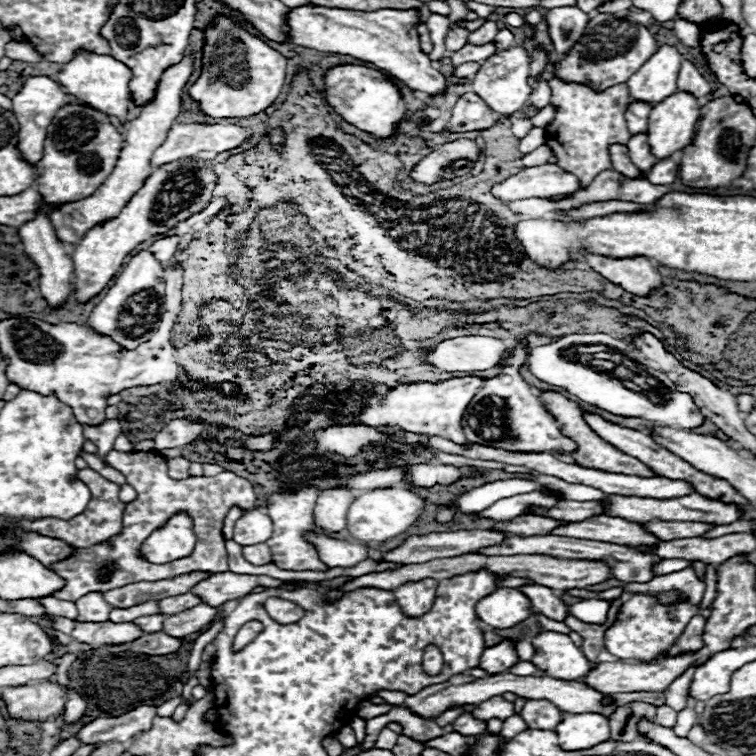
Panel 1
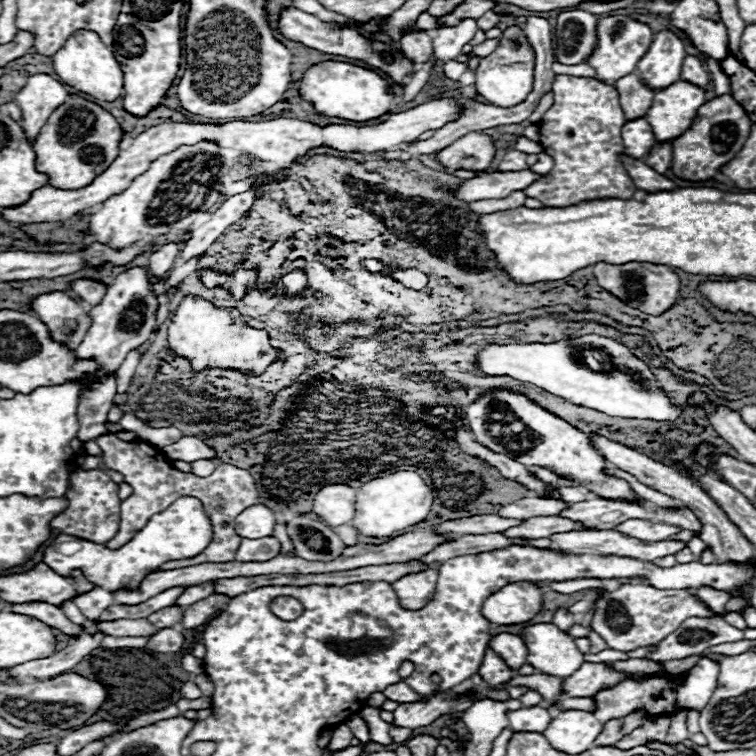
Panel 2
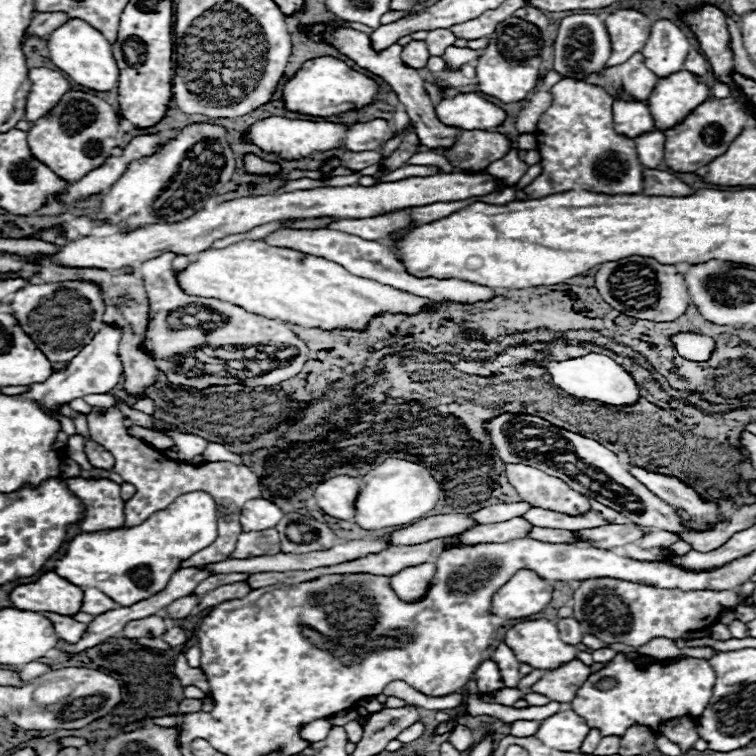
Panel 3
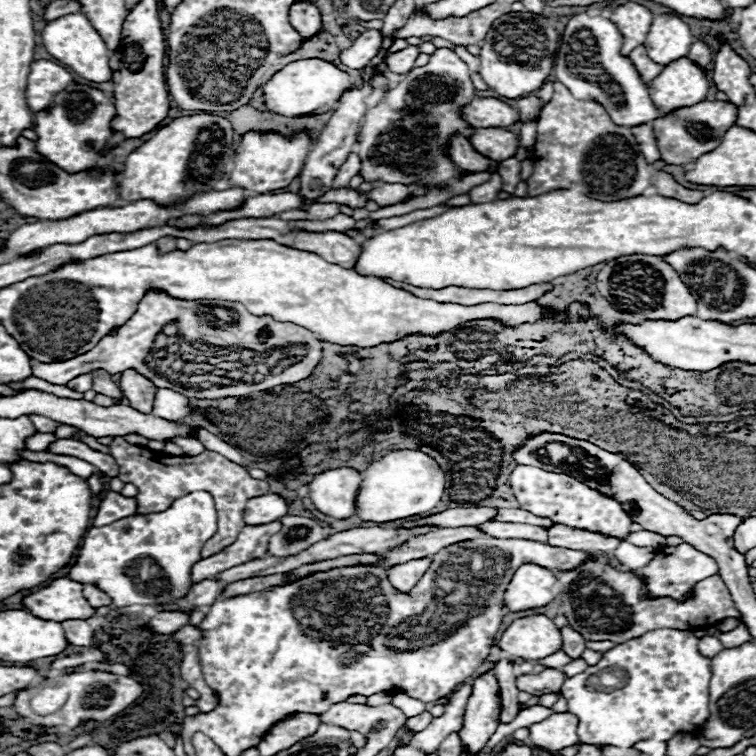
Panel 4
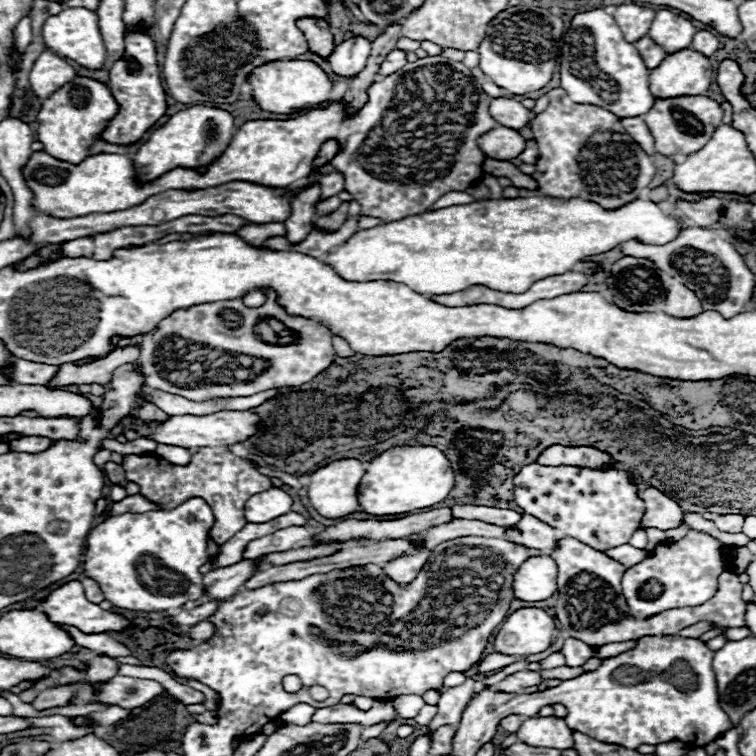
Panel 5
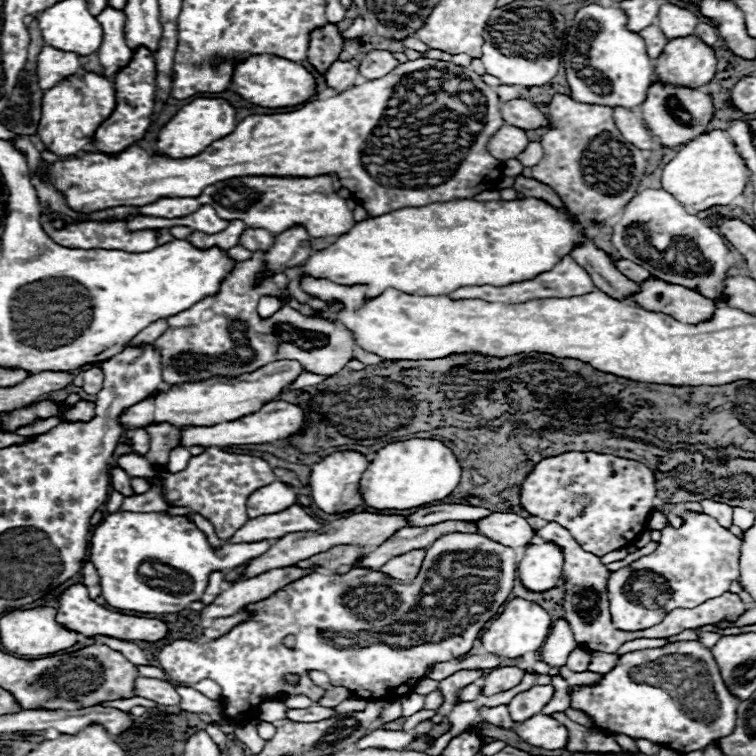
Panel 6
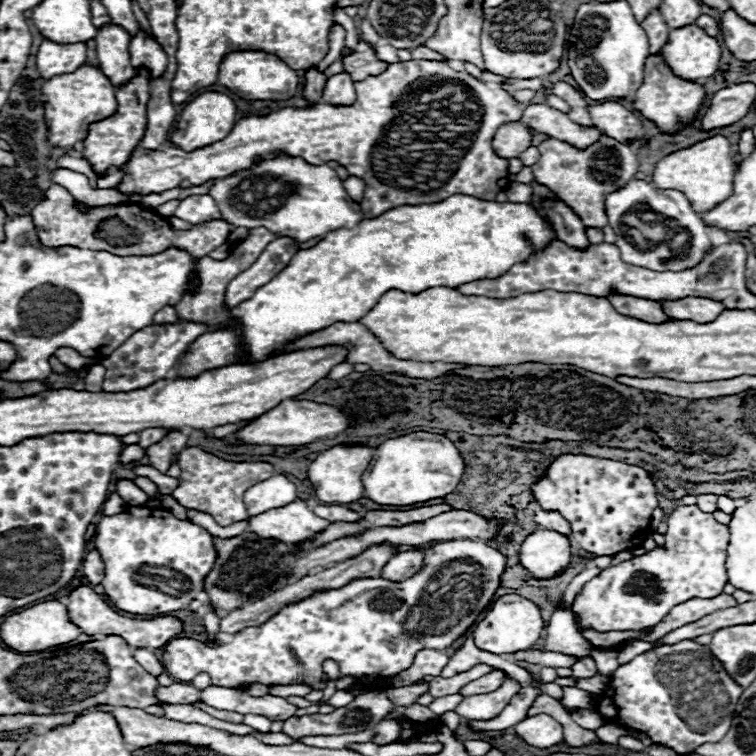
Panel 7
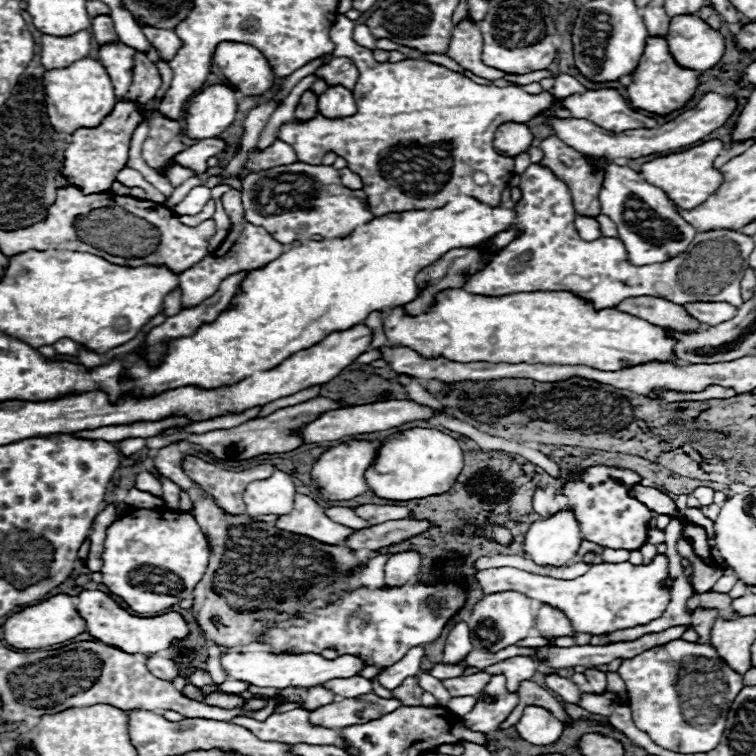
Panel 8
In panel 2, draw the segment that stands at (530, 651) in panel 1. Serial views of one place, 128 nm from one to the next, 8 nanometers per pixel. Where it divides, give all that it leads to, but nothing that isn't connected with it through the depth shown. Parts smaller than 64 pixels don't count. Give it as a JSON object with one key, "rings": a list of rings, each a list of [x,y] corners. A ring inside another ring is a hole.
{"rings":[[[498,634],[498,636],[494,636],[490,640],[490,648],[496,654],[500,654],[510,664],[510,668],[520,668],[520,664],[526,662],[526,656],[528,656],[526,642],[516,634]]]}

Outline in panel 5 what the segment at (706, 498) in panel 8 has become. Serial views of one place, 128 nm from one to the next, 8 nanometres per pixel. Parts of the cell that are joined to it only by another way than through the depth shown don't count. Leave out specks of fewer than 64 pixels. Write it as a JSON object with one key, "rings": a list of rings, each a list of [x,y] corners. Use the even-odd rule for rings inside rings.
{"rings":[[[704,513],[704,517],[715,523],[718,530],[723,532],[742,532],[744,526],[744,518],[738,514],[714,515],[712,513]],[[690,530],[682,540],[660,544],[640,564],[626,570],[622,578],[622,590],[628,606],[638,618],[646,618],[670,608],[700,606],[716,592],[718,576],[724,572],[724,556],[720,542],[710,534]]]}

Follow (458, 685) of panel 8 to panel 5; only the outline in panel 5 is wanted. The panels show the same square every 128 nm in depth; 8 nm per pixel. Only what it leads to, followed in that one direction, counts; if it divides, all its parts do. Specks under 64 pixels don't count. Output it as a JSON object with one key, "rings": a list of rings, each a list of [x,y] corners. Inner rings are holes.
{"rings":[[[514,672],[512,676],[508,676],[506,680],[502,680],[500,684],[496,684],[494,688],[500,692],[522,692],[522,688],[526,686],[538,686],[542,682],[540,672]]]}

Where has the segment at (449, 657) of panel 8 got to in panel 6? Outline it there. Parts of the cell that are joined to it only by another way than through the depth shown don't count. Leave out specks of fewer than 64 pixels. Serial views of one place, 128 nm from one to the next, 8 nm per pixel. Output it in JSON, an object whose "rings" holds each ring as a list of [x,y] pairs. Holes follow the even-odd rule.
{"rings":[[[460,670],[460,672],[456,672],[454,676],[442,680],[442,682],[440,682],[440,688],[442,688],[442,698],[444,698],[444,702],[442,702],[442,706],[438,708],[436,716],[431,719],[432,722],[436,724],[441,723],[444,716],[448,716],[458,704],[462,704],[462,702],[460,702],[460,692],[462,692],[468,684],[472,684],[474,680],[478,680],[480,676],[482,676],[480,670],[476,670],[476,672],[474,672],[474,670]]]}

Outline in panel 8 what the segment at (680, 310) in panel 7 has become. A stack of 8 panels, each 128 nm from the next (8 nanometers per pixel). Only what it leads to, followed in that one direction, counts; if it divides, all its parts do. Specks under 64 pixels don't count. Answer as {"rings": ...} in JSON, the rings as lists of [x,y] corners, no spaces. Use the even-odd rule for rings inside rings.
{"rings":[[[690,302],[684,306],[690,312],[690,316],[694,316],[696,320],[702,320],[702,324],[708,324],[708,326],[732,320],[738,310],[728,302]]]}

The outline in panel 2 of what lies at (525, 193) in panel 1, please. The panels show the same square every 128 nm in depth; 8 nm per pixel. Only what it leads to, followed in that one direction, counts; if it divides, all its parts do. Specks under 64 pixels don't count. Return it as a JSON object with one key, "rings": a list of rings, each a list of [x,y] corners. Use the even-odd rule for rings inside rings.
{"rings":[[[520,170],[520,172],[492,172],[492,174],[480,174],[460,186],[456,196],[466,202],[476,200],[490,200],[490,198],[506,198],[512,192],[522,192],[534,180],[540,180],[542,174],[536,174],[532,170]]]}

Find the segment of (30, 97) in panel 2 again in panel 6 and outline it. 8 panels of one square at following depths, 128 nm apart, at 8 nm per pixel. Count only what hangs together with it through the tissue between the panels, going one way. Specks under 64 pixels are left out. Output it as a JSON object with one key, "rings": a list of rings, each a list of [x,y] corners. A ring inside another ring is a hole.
{"rings":[[[44,46],[42,52],[38,54],[36,76],[38,76],[38,86],[42,90],[50,90],[62,78],[72,76],[78,70],[80,70],[80,62],[78,62],[78,54],[74,52],[62,52],[52,46]]]}

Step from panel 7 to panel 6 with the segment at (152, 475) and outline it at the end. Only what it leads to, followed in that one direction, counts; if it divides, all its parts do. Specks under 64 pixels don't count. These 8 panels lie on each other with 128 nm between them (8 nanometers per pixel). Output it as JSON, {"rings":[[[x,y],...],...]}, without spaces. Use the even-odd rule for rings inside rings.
{"rings":[[[122,454],[118,458],[118,466],[122,470],[126,470],[128,476],[152,476],[152,474],[156,474],[154,466],[144,456],[136,456],[136,454]],[[152,486],[144,494],[125,497],[120,512],[166,512],[168,504],[160,492],[160,488]]]}

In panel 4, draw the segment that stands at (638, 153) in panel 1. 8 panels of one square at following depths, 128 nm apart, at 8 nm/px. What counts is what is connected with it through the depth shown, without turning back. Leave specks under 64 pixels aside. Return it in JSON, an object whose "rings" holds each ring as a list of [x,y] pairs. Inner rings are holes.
{"rings":[[[586,12],[576,14],[568,20],[560,36],[560,48],[554,62],[554,76],[572,92],[576,100],[598,100],[606,108],[614,124],[628,128],[634,128],[634,124],[652,124],[652,120],[662,114],[654,106],[648,94],[648,86],[640,80],[630,58],[620,56],[620,46],[622,34],[614,26],[614,22],[602,16],[590,16]],[[592,68],[600,68],[604,72],[590,72]]]}

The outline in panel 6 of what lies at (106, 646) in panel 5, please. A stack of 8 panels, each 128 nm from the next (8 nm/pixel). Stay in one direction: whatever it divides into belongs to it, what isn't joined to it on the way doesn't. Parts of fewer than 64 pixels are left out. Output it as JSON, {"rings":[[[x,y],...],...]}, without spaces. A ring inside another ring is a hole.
{"rings":[[[100,636],[98,642],[114,648],[114,650],[118,650],[122,654],[126,654],[126,660],[130,660],[132,664],[148,664],[144,652],[134,642],[128,642],[128,640],[110,640],[108,636]]]}

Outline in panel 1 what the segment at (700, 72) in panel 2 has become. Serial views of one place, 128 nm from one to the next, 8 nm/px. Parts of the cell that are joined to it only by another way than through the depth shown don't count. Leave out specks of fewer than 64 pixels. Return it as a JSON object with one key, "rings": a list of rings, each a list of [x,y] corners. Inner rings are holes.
{"rings":[[[684,60],[680,74],[678,74],[678,90],[690,92],[692,96],[698,96],[698,98],[704,98],[710,94],[710,84],[704,80],[704,76],[698,72],[698,68],[692,62]]]}

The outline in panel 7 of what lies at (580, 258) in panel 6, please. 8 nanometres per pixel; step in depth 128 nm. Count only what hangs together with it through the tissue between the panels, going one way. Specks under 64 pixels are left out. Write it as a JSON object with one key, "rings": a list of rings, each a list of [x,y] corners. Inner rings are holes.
{"rings":[[[544,200],[542,208],[546,216],[552,220],[556,234],[564,244],[570,244],[570,248],[578,250],[586,250],[590,246],[586,226],[582,224],[582,220],[578,220],[570,206],[566,206],[562,200]],[[610,292],[608,300],[612,302],[612,306],[620,312],[620,314],[628,314],[628,316],[636,316],[640,320],[646,320],[646,322],[664,322],[664,320],[670,320],[664,312],[662,312],[662,306],[654,300],[646,300],[646,298],[636,298],[636,296],[622,296],[618,292]]]}

